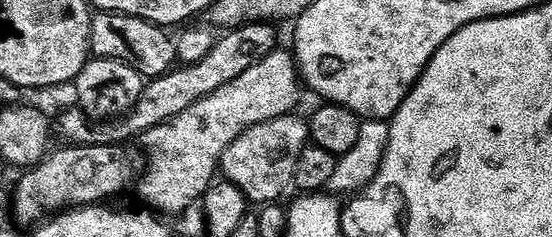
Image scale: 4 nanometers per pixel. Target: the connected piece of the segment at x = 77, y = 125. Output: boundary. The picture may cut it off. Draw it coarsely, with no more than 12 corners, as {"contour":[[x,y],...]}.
{"contour":[[269,22],[223,33],[204,56],[145,83],[134,107],[66,110],[67,143],[116,145],[192,108],[279,49]]}

